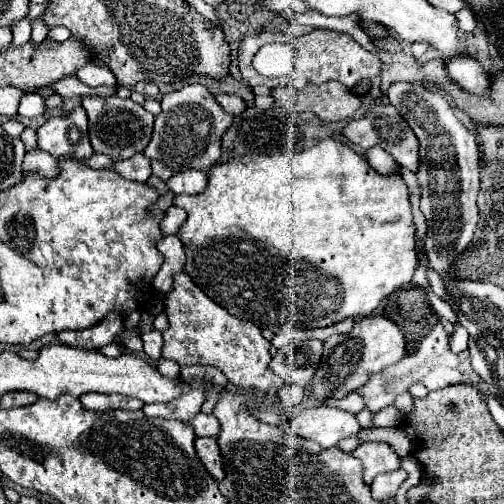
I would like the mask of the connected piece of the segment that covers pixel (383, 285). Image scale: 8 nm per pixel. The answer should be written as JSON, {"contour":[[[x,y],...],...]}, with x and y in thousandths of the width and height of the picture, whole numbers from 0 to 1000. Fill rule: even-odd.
{"contour":[[[645,274],[629,282],[621,294],[589,302],[589,306],[542,306],[542,310],[510,310],[510,306],[486,306],[474,313],[462,313],[446,325],[427,325],[415,337],[415,365],[411,377],[391,389],[347,389],[347,409],[359,409],[371,417],[371,440],[355,456],[355,472],[367,488],[371,520],[367,540],[387,556],[395,571],[411,579],[419,595],[427,595],[435,607],[442,607],[454,623],[474,627],[482,635],[506,639],[514,651],[530,651],[542,663],[558,655],[558,647],[581,647],[581,651],[637,651],[657,647],[669,639],[681,639],[688,631],[720,631],[732,627],[760,591],[768,591],[776,579],[804,571],[823,540],[827,528],[827,496],[823,496],[823,444],[815,429],[815,405],[812,385],[800,353],[792,345],[752,345],[720,310],[704,306],[688,286]]]}

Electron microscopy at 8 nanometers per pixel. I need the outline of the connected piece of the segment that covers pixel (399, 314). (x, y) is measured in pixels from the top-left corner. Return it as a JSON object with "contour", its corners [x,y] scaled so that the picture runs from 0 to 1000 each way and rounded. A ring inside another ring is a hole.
{"contour":[[[804,571],[764,607],[764,627],[800,651],[808,698],[823,698],[847,659],[859,651],[859,615],[835,571]]]}

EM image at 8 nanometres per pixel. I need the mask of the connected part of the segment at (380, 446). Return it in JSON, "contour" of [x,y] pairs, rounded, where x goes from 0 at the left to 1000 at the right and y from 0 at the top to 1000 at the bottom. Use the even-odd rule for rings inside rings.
{"contour":[[[728,877],[728,881],[716,881],[696,901],[720,917],[720,925],[724,925],[720,948],[728,952],[728,960],[736,960],[748,940],[796,929],[792,905],[764,877]]]}

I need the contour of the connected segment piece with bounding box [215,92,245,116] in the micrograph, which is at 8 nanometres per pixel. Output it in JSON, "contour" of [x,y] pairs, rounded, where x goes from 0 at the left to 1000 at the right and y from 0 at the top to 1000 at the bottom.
{"contour":[[[431,187],[427,190],[431,194],[431,202],[458,226],[458,230],[470,230],[482,214],[486,214],[486,206],[482,206],[482,198],[474,194],[474,190],[462,190],[462,187]]]}

